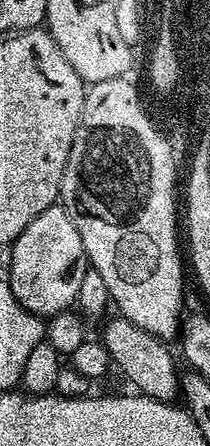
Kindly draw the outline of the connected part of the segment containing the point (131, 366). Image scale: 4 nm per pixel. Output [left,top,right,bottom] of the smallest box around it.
[102,316,182,402]

